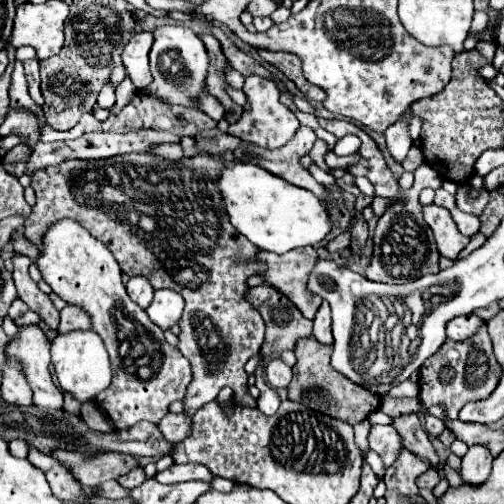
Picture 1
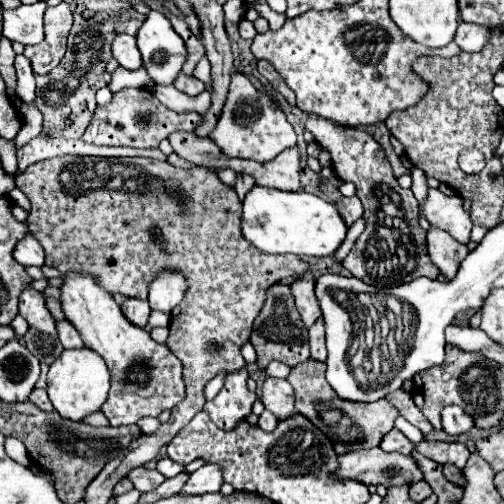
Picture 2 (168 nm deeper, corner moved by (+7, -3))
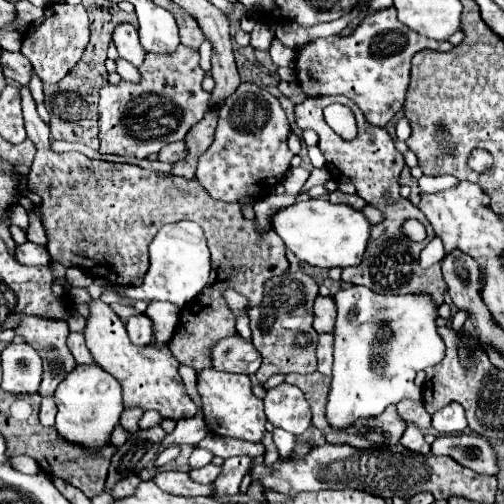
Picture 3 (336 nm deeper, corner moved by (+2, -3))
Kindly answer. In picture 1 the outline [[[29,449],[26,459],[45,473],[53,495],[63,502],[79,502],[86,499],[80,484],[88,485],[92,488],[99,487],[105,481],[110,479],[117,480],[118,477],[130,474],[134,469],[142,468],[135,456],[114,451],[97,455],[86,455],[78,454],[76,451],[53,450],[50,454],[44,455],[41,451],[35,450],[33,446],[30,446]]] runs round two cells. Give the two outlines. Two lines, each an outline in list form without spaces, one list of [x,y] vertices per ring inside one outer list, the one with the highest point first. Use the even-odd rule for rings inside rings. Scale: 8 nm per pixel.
[[[30,446],[28,459],[32,465],[41,469],[45,473],[53,495],[63,502],[79,502],[85,500],[84,493],[80,483],[73,477],[71,471],[68,471],[65,465],[52,458],[50,454],[44,455],[39,450]]]
[[[53,450],[50,456],[65,465],[80,484],[92,488],[142,468],[135,456],[114,451],[86,455],[76,451]]]

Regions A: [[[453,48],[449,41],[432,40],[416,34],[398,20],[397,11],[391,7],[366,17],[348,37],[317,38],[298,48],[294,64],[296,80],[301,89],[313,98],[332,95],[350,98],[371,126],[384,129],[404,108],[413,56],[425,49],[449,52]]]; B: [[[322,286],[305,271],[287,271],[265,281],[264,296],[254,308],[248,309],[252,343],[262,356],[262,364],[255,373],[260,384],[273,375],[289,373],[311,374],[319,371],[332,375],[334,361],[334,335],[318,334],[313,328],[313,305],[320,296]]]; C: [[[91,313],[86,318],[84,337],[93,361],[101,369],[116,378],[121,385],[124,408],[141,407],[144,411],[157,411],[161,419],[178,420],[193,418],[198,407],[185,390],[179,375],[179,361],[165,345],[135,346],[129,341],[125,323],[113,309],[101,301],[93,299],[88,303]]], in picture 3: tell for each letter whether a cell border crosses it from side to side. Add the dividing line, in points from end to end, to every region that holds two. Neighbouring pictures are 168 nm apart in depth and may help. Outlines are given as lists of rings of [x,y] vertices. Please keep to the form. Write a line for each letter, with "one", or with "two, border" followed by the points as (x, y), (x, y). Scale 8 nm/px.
A: one
B: two, border (318, 334), (315, 348), (317, 370)
C: one

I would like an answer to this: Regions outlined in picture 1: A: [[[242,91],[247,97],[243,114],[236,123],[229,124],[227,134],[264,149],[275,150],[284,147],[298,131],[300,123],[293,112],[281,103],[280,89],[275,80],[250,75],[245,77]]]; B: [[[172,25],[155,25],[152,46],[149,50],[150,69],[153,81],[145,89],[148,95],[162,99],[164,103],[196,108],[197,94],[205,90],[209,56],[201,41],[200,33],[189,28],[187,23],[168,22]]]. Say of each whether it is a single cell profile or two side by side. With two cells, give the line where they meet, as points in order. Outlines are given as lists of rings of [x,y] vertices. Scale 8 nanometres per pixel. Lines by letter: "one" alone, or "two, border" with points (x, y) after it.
A: one
B: one

